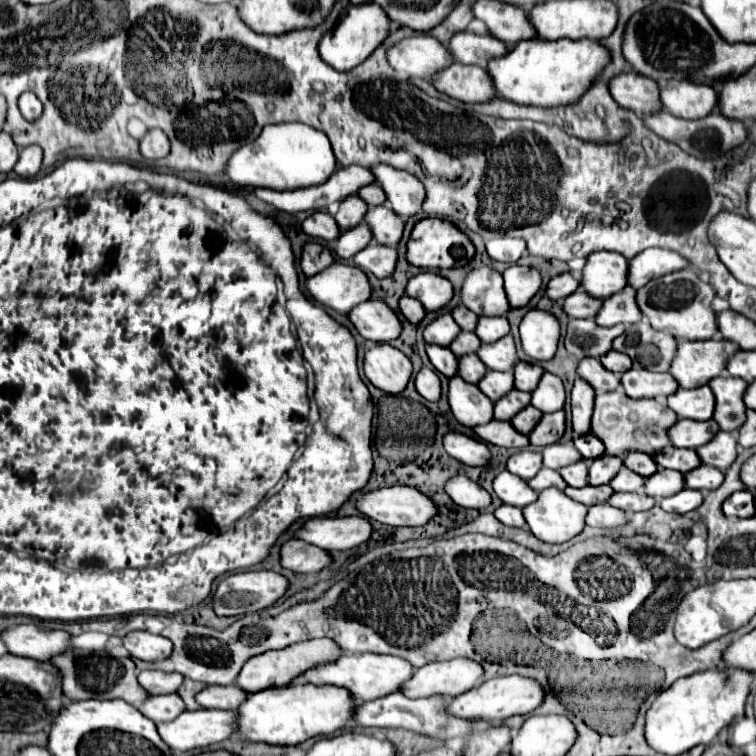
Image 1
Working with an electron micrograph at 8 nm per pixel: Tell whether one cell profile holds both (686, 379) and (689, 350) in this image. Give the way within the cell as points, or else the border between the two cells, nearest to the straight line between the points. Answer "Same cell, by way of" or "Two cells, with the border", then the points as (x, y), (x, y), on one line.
Same cell, by way of (686, 365)

